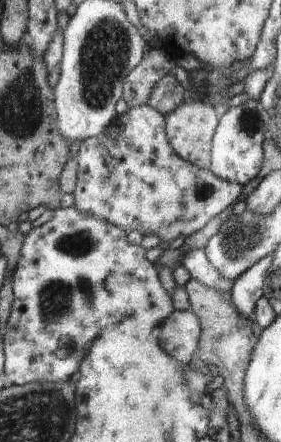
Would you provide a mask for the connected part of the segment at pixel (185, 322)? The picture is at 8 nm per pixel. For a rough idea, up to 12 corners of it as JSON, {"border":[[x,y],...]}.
{"border":[[188,308],[162,324],[161,343],[189,363],[197,354],[201,324]]}

